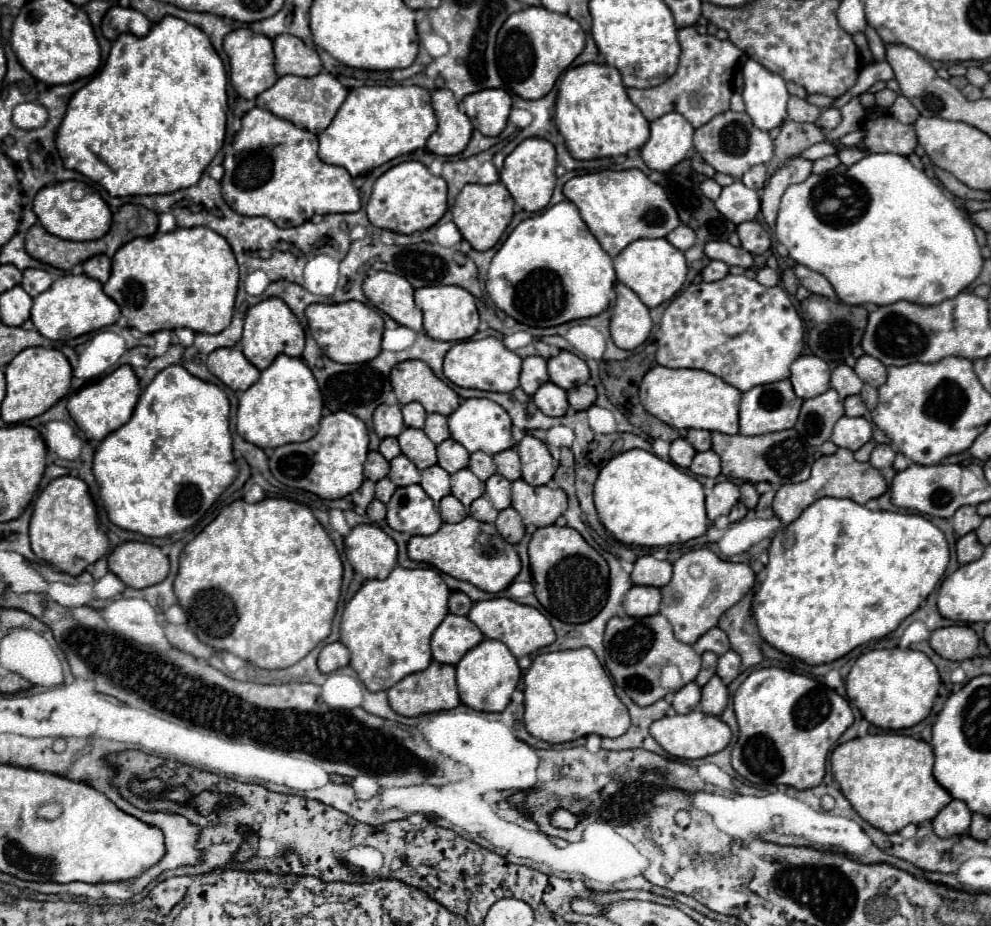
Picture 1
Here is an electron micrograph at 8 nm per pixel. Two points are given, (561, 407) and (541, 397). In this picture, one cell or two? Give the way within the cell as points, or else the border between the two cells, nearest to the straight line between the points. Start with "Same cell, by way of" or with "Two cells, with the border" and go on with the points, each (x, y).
Same cell, by way of (554, 395)

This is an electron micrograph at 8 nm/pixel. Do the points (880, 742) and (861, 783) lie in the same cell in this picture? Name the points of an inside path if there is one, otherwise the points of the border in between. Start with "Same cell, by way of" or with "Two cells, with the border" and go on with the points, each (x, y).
Same cell, by way of (863, 767)

